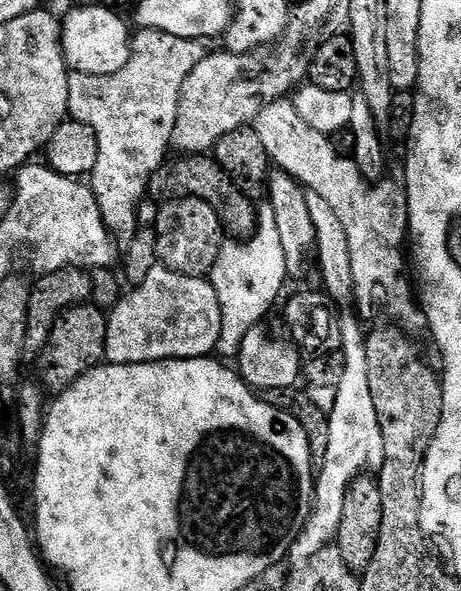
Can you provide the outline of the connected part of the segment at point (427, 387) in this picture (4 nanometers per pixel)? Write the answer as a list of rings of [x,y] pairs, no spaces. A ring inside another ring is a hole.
[[[285,98],[275,100],[266,104],[264,109],[257,115],[252,123],[256,134],[261,139],[264,150],[267,152],[271,163],[282,168],[285,175],[295,179],[300,185],[305,186],[318,193],[328,201],[339,224],[340,230],[344,233],[344,246],[348,251],[348,261],[353,281],[356,283],[356,294],[360,299],[373,298],[382,306],[381,312],[376,318],[374,328],[367,333],[367,343],[374,346],[378,343],[384,346],[384,350],[375,350],[375,347],[368,347],[367,360],[369,368],[370,390],[372,399],[378,414],[378,422],[383,438],[383,457],[387,462],[398,467],[398,474],[402,477],[417,479],[420,474],[422,462],[421,448],[418,450],[419,442],[429,443],[437,433],[443,416],[443,386],[442,386],[442,349],[441,342],[438,342],[438,334],[434,326],[430,324],[428,308],[424,308],[426,301],[425,293],[421,285],[414,280],[404,280],[402,269],[408,262],[408,254],[402,249],[408,246],[408,215],[406,212],[406,195],[401,189],[385,184],[374,185],[361,174],[355,161],[340,158],[334,148],[331,137],[322,134],[305,124],[300,114],[296,112],[291,99]],[[404,280],[406,290],[406,302],[414,306],[414,312],[420,316],[420,326],[412,326],[412,320],[408,316],[396,316],[390,312],[390,296],[396,292],[398,284]]]

